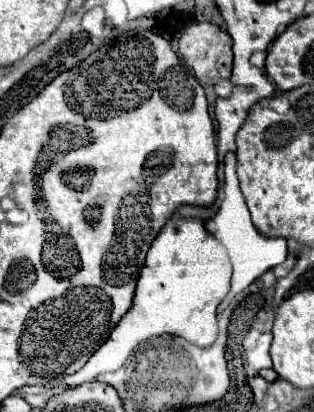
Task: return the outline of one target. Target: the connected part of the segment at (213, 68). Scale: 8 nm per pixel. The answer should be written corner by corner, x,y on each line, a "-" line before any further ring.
210,22
190,24
180,36
178,54
202,84
216,84
230,78
232,38

